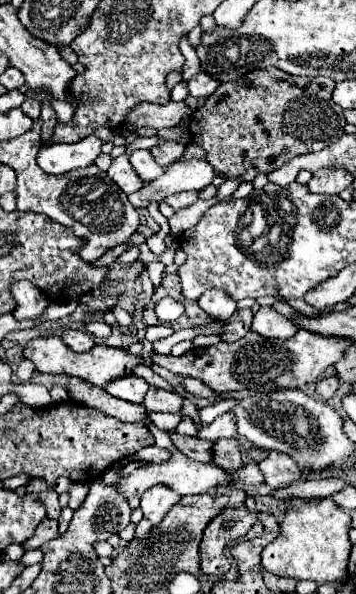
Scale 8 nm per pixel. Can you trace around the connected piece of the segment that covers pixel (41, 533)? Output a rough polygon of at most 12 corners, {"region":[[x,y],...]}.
{"region":[[42,519],[24,549],[40,549],[58,537],[58,523]]}

